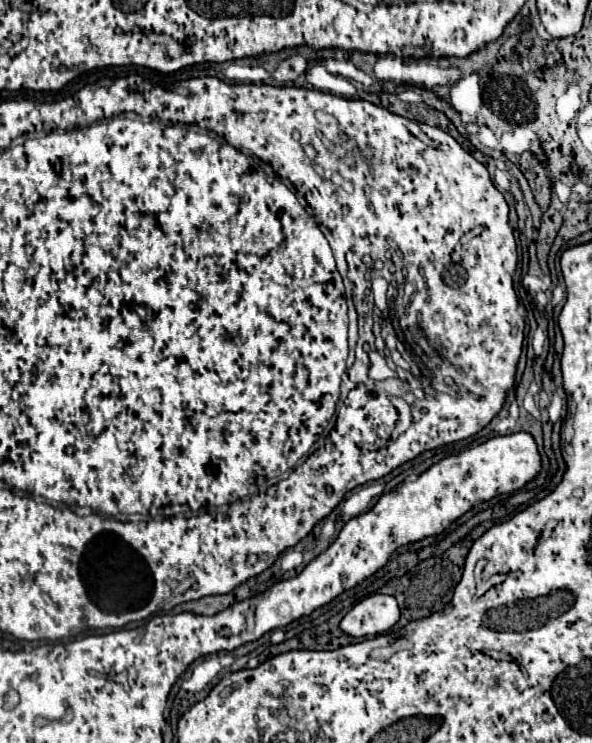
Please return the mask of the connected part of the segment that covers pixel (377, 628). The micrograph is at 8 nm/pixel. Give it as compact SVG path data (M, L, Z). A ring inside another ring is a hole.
M370 595L356 603L340 621L340 629L352 637L374 637L390 631L400 619L392 595Z

